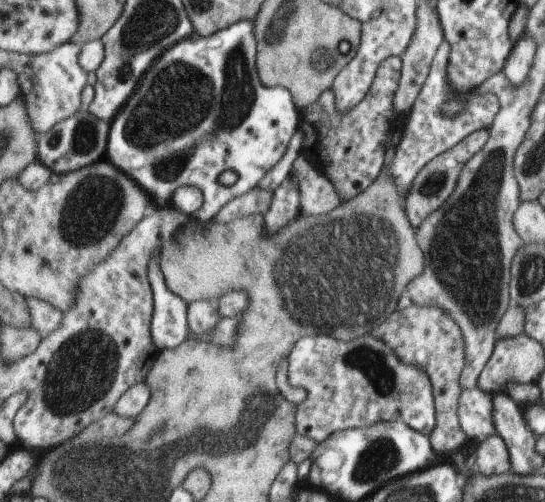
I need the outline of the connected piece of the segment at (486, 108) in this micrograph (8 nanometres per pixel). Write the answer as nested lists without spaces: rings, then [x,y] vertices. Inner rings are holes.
[[[444,40],[440,48],[437,49],[436,56],[432,61],[431,72],[428,74],[428,78],[413,104],[409,116],[403,120],[403,126],[401,126],[402,137],[398,142],[395,158],[389,164],[389,178],[399,182],[401,206],[403,207],[405,207],[405,198],[411,190],[413,180],[428,162],[433,161],[433,158],[439,157],[447,150],[453,149],[464,138],[469,137],[469,134],[477,130],[488,129],[500,112],[500,99],[493,93],[475,94],[474,92],[466,92],[465,94],[459,94],[459,96],[453,94],[453,90],[449,88],[447,74],[450,53],[449,42]],[[449,100],[459,100],[463,104],[463,110],[459,114],[455,114],[453,118],[447,118],[443,114],[443,106]]]

